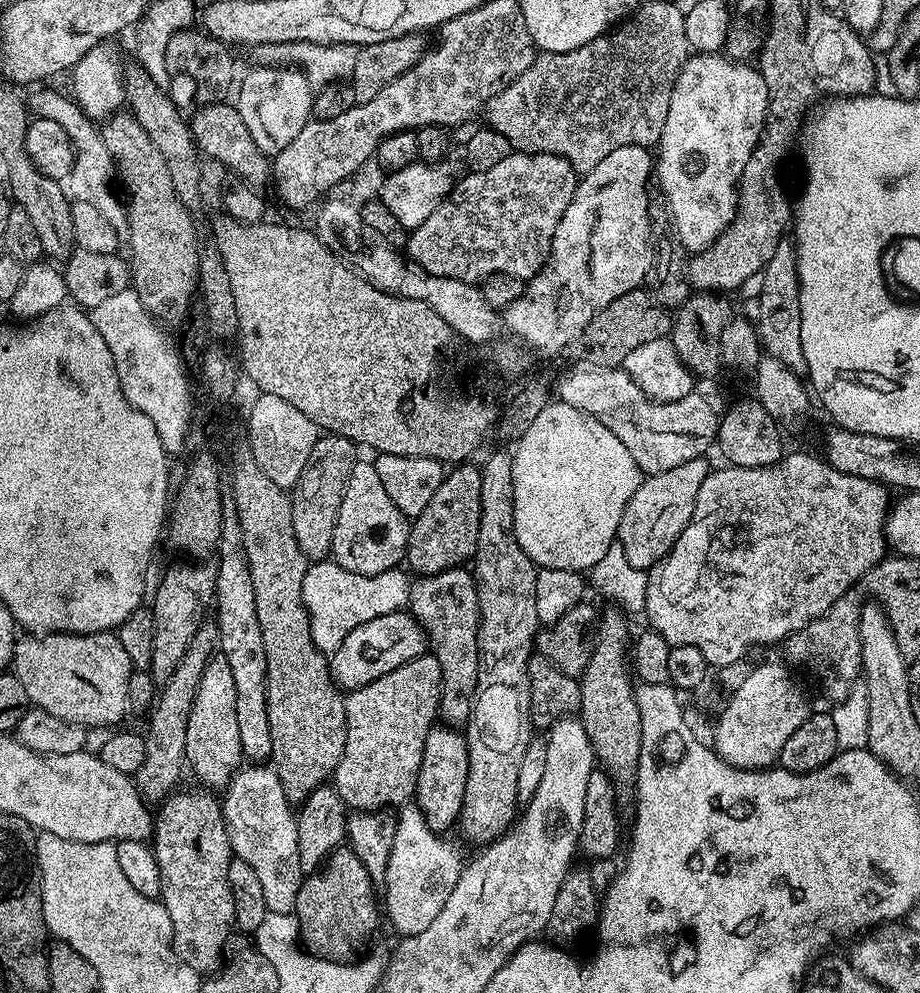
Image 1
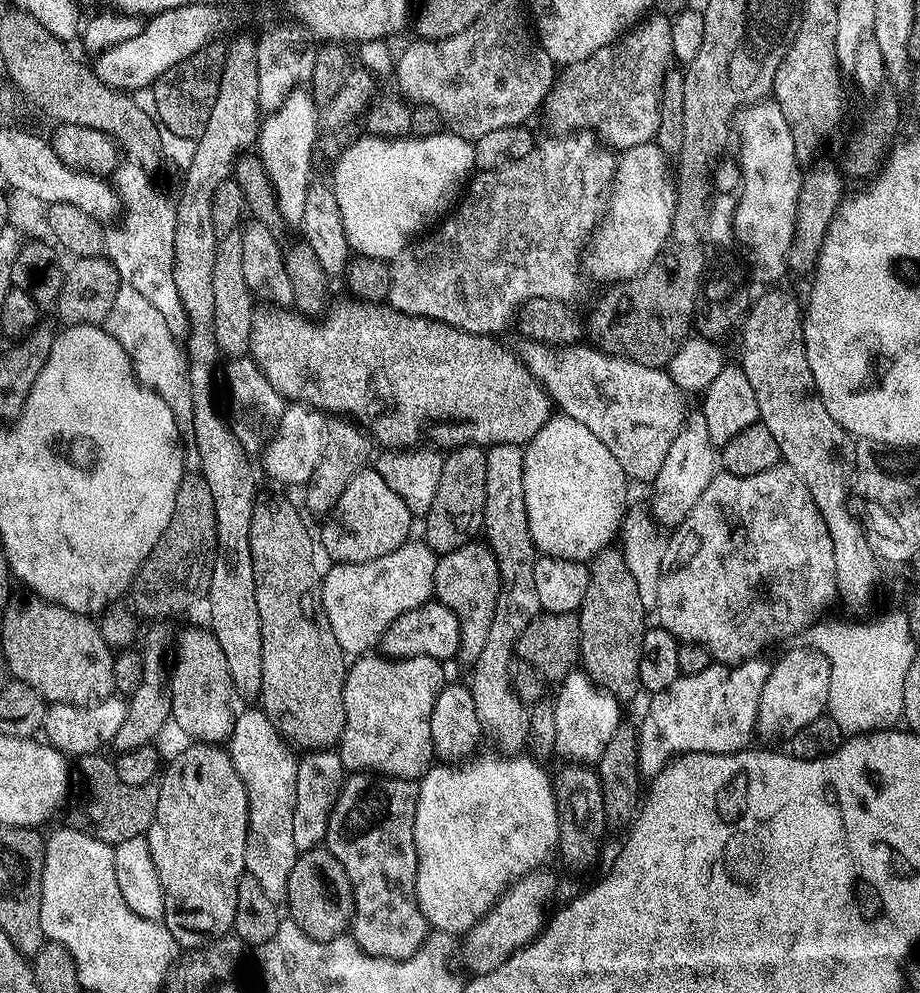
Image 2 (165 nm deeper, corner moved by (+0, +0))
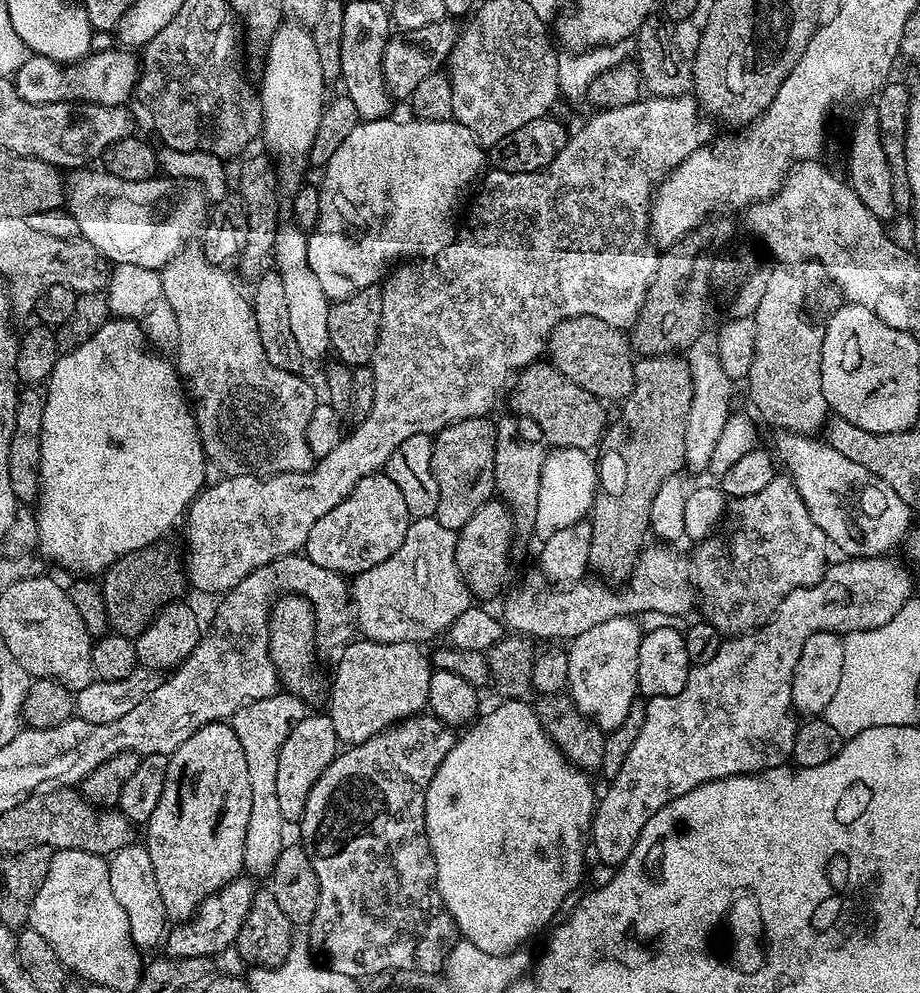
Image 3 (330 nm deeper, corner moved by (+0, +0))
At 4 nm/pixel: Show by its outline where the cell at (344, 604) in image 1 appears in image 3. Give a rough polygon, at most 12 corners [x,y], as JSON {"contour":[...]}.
{"contour":[[413,519],[358,573],[365,640],[420,644],[473,607],[457,533]]}

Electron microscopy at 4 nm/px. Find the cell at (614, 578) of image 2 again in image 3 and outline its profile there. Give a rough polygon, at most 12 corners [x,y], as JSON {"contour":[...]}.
{"contour":[[683,355],[645,356],[596,460],[590,568],[624,582],[685,467]]}

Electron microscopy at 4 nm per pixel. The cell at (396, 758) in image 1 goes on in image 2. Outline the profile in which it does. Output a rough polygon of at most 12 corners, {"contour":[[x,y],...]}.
{"contour":[[365,654],[344,679],[345,769],[432,769],[441,661]]}

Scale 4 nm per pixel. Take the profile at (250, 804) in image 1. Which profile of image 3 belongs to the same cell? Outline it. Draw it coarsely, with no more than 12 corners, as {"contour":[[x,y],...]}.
{"contour":[[278,690],[230,717],[250,770],[244,866],[271,877],[285,847],[278,754],[305,701]]}

